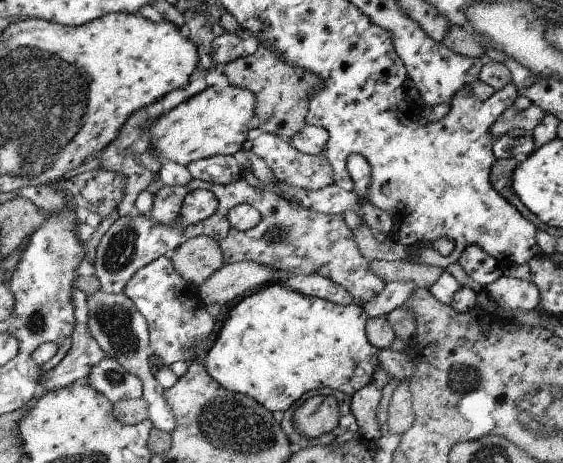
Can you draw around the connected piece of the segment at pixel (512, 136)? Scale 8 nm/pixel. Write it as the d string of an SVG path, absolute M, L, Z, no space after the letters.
M514 128L501 135L494 142L494 155L497 159L514 158L520 153L529 156L536 150L537 144L533 132L523 128Z

